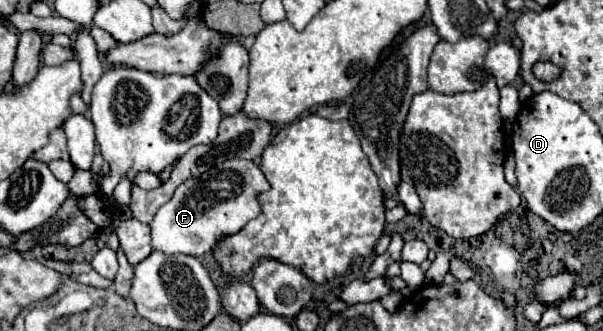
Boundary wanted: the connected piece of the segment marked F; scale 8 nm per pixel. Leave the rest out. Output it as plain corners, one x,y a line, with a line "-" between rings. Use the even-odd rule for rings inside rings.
229,159
221,163
207,181
203,181
203,175
191,177
181,183
175,189
175,195
155,213
151,221
151,245
155,251
161,251
165,255
183,253
201,257
205,253
211,253
223,237
235,235
261,213
257,195
269,189
271,183
265,179
259,165
247,159
-
203,191
209,197
205,201
205,207

